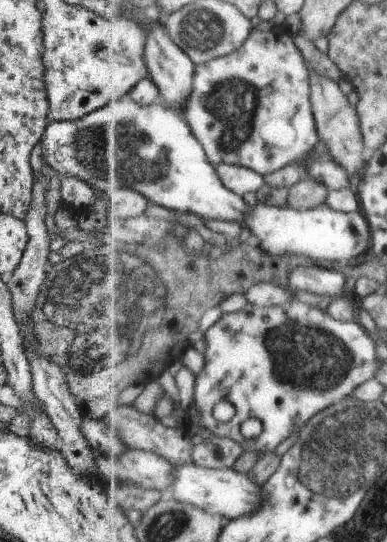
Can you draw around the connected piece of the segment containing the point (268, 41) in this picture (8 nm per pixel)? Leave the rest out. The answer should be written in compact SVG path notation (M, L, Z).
M254 30L242 49L195 66L194 90L191 97L187 98L182 112L215 168L222 164L239 165L251 168L265 177L293 162L309 160L309 176L323 182L329 191L347 189L351 178L345 168L341 168L329 156L323 159L311 156L319 142L311 97L310 70L294 38L287 34L279 36L270 31Z

